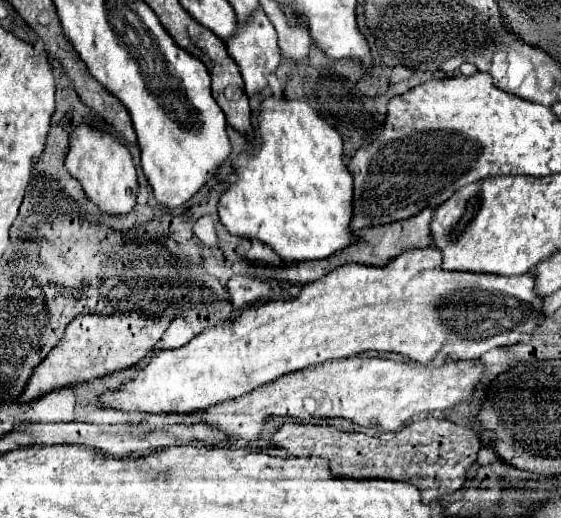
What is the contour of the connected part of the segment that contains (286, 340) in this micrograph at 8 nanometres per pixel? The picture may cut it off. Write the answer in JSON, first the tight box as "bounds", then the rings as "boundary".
{"bounds":[102,248,542,418],"boundary":[[[422,248],[422,250],[410,250],[410,252],[404,252],[402,256],[398,256],[396,260],[392,260],[388,266],[384,268],[378,268],[378,266],[366,266],[366,264],[344,264],[344,266],[338,266],[336,270],[332,270],[330,274],[326,274],[324,278],[318,278],[314,282],[308,282],[302,286],[300,294],[296,298],[290,298],[290,300],[284,300],[284,298],[278,298],[278,300],[266,300],[258,306],[248,306],[244,308],[240,314],[236,314],[232,320],[224,320],[224,322],[218,322],[216,326],[210,326],[206,328],[202,334],[198,334],[196,338],[192,338],[192,342],[180,346],[180,348],[174,348],[174,350],[162,350],[160,354],[156,354],[150,364],[140,370],[136,374],[136,378],[128,384],[124,384],[120,388],[120,392],[116,394],[110,394],[110,396],[104,396],[102,398],[102,404],[104,408],[116,408],[120,412],[126,412],[134,418],[144,418],[144,416],[184,416],[184,414],[190,414],[190,412],[196,412],[196,410],[208,410],[224,400],[232,400],[232,398],[240,398],[248,392],[252,392],[254,388],[262,386],[262,384],[268,384],[268,382],[274,382],[276,378],[288,374],[288,372],[294,372],[294,370],[300,370],[304,366],[310,366],[310,364],[318,364],[318,362],[324,362],[324,360],[334,360],[334,358],[348,358],[348,356],[358,356],[358,354],[364,354],[364,352],[394,352],[394,354],[400,354],[408,360],[414,360],[414,362],[420,362],[424,366],[442,366],[446,362],[446,358],[452,358],[454,362],[456,360],[476,360],[480,358],[484,352],[488,352],[490,348],[502,348],[502,346],[512,346],[512,344],[518,344],[520,340],[528,338],[532,334],[532,330],[536,328],[536,318],[540,316],[540,304],[542,304],[542,298],[538,298],[534,294],[534,276],[532,274],[522,274],[522,276],[496,276],[496,274],[472,274],[472,272],[448,272],[448,270],[442,270],[440,268],[442,264],[442,254],[438,248]]]}

